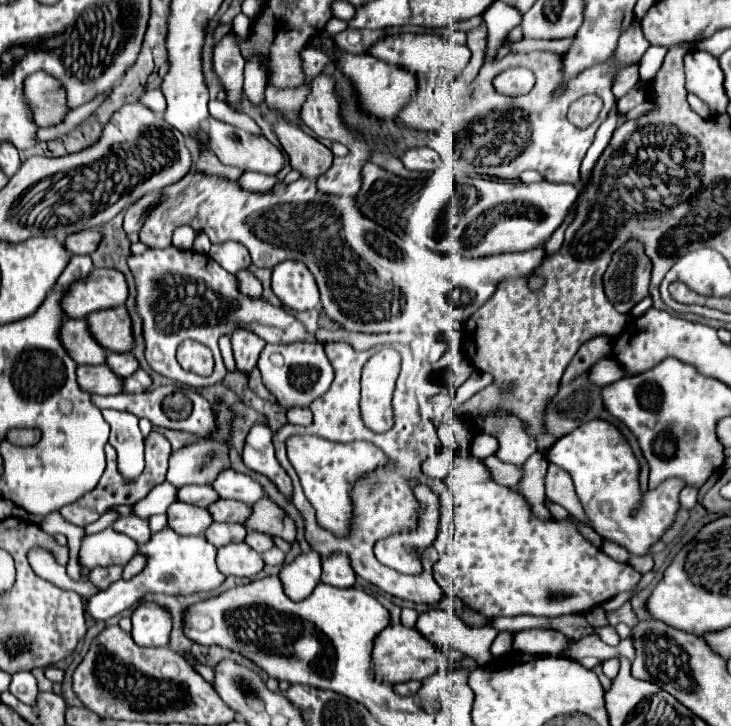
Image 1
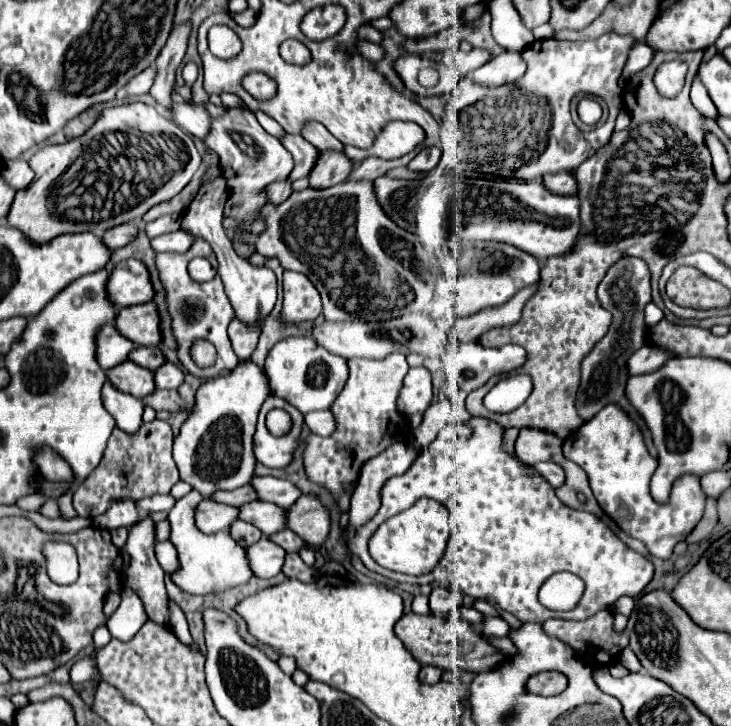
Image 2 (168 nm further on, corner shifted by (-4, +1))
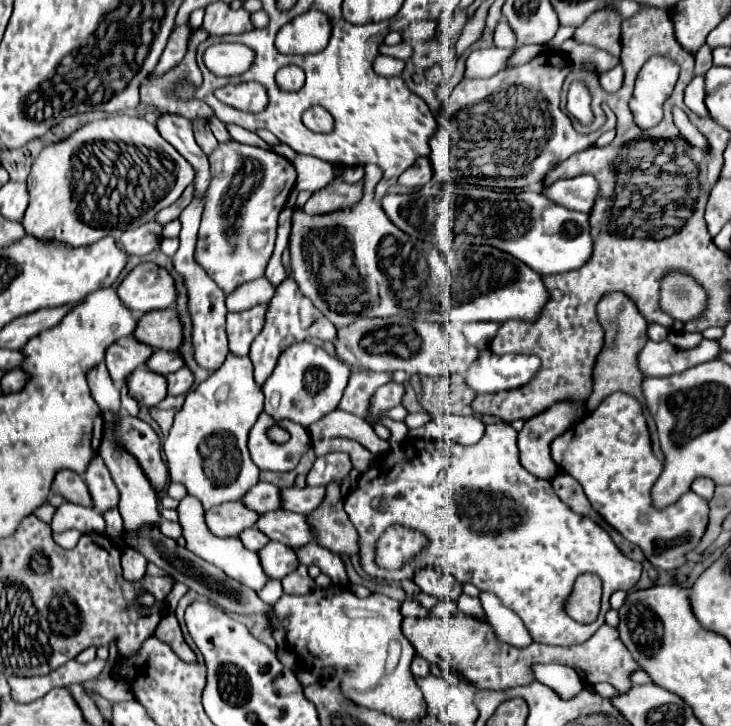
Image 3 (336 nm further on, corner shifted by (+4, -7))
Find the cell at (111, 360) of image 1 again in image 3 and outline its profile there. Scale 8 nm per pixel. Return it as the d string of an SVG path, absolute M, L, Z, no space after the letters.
M154 351L152 357L146 361L146 367L160 375L170 375L184 367L184 363L176 351Z

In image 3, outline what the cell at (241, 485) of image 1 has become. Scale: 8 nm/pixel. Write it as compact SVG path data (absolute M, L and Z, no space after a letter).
M288 487L288 489L280 489L280 499L284 499L284 507L288 511L294 513L310 513L312 509L316 509L324 497L326 487Z

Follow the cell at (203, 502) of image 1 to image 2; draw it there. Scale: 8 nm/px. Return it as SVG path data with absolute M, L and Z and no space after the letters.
M244 485L244 487L238 487L236 491L220 491L220 493L216 493L212 499L220 501L220 503L228 503L228 505L242 507L244 503L256 501L258 495L256 495L256 491L254 491L252 485Z

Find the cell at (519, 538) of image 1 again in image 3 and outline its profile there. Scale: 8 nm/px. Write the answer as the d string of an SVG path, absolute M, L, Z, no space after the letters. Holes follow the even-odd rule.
M506 423L486 425L484 437L482 437L476 445L470 445L470 447L462 447L462 445L452 443L452 441L406 439L406 443L404 443L404 453L400 453L396 461L392 461L392 459L394 459L394 455L390 457L390 461L376 461L376 465L374 465L372 469L368 469L366 473L360 475L356 489L354 489L354 491L344 499L344 511L346 511L348 517L352 519L352 525L356 527L356 531L360 531L360 555L358 555L358 557L360 557L360 565L362 565L362 569L366 571L366 575L370 575L370 577L374 577L374 579L384 579L384 581L404 581L404 579L414 579L418 567L420 567L420 569L422 569L422 567L438 567L438 569L446 571L448 575L452 575L460 585L464 585L464 583L472 583L472 585L476 585L480 591L492 591L492 593L500 595L500 601L502 601L508 609L516 611L516 615L522 619L522 623L526 625L526 629L530 631L530 635L532 635L534 641L538 641L538 643L548 643L548 645L564 645L564 647L568 647L568 645L578 645L578 643L584 643L586 639L590 639L590 635L592 635L592 633L602 625L602 623L604 623L604 615L606 615L606 611L610 609L610 603L608 603L610 595L612 595L614 591L630 591L630 589L638 583L638 579L640 579L642 565L640 565L638 561L632 561L630 557L626 557L626 555L624 555L624 553L614 545L614 541L610 539L610 535L608 535L608 533L606 533L598 523L594 523L594 521L588 519L588 517L582 517L582 515L572 513L572 511L570 511L570 509L568 509L568 507L566 507L566 505L556 497L556 493L554 493L550 481L544 481L544 479L534 477L532 473L528 473L528 471L520 465L520 461L518 461L518 447L516 447L516 431L514 431L510 425L506 425ZM456 491L472 491L472 493L462 493L462 495L460 495L460 503L462 503L462 511L464 511L464 515L472 517L472 521L474 521L474 529L476 529L476 531L508 529L510 525L516 523L516 519L512 517L512 515L514 515L514 503L508 501L504 495L512 495L512 499L516 499L516 503L520 503L520 511L524 511L524 523L520 523L520 527L516 527L516 531L504 531L504 535L476 535L476 531L472 531L472 527L468 527L468 519L464 519L464 515L460 515L460 507L456 507ZM476 491L504 491L504 495L498 495L498 501L496 501L496 495L484 495L484 493L476 493ZM394 523L400 523L400 525L406 525L406 527L412 527L412 529L422 531L422 533L428 537L428 549L426 549L418 559L414 559L412 563L408 563L406 567L402 567L400 571L386 571L386 569L380 569L380 567L374 565L374 543L376 543L376 539L382 535L382 531L384 531L388 525L394 525ZM582 573L596 573L596 575L602 579L602 585L604 585L602 611L600 611L598 619L596 619L594 623L590 623L590 625L576 623L572 617L568 617L568 613L566 613L566 609L564 609L566 599L570 597L570 591L574 589L574 581L576 581L576 577L582 575Z

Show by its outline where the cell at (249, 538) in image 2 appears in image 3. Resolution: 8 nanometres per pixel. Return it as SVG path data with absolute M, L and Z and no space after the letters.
M250 527L248 531L242 531L238 535L238 539L244 543L244 547L248 547L250 551L260 551L266 543L268 543L268 537L260 531L256 531L256 527Z

